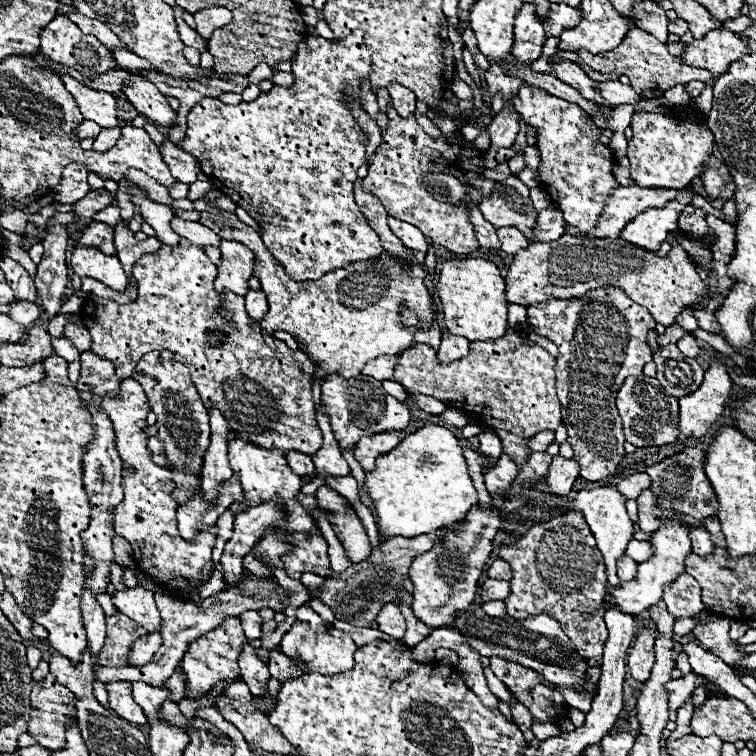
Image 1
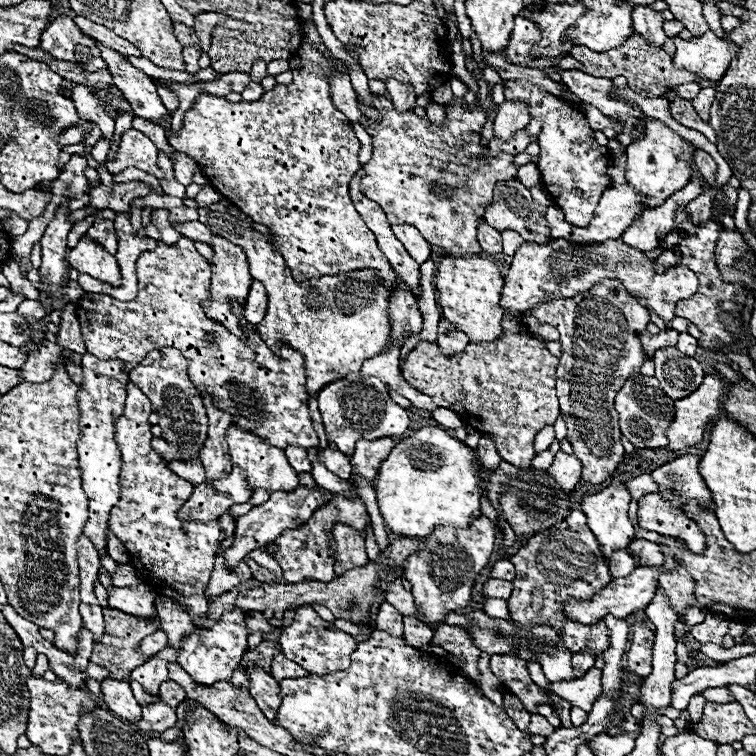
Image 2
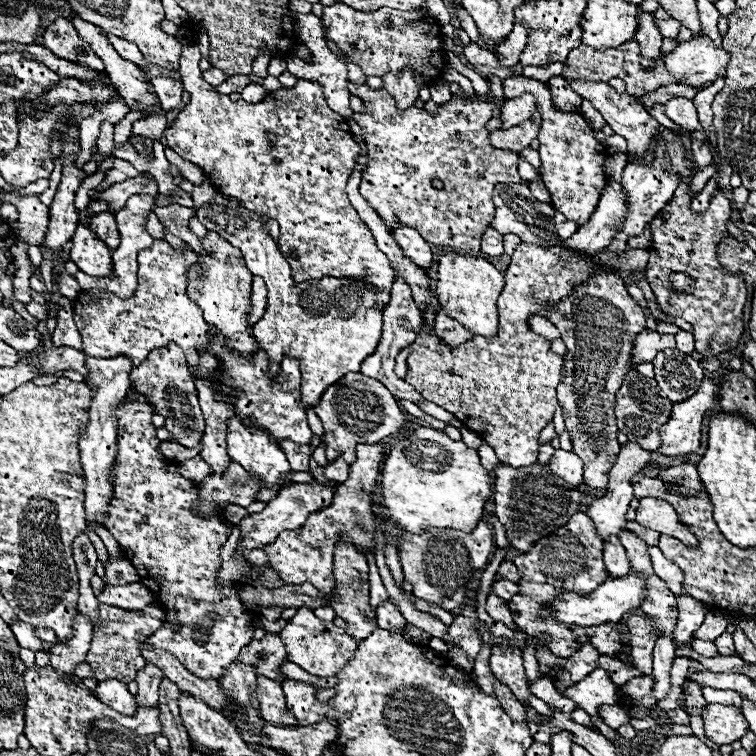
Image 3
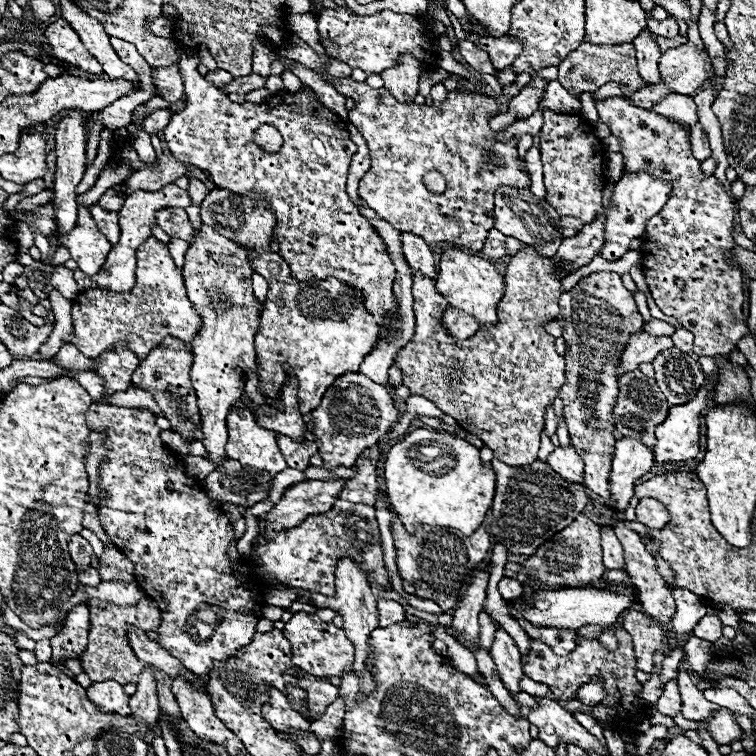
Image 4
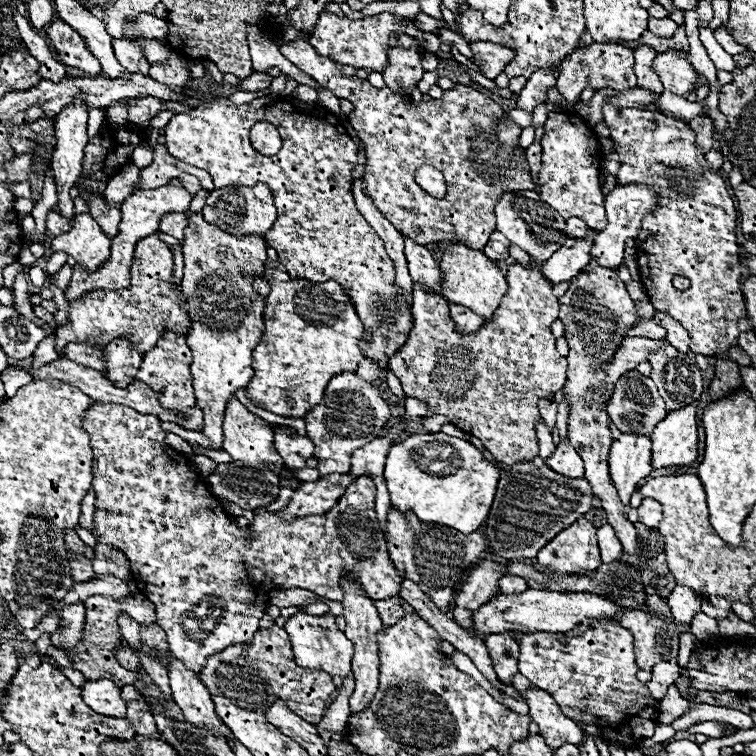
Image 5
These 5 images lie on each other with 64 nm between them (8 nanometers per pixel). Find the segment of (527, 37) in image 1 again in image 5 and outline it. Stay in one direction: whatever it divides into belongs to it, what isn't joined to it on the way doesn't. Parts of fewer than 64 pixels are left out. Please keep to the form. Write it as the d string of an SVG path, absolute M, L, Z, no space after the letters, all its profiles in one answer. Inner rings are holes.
M474 42L470 44L470 50L470 62L474 62L488 80L494 80L502 72L502 68L514 58L514 50L490 42Z

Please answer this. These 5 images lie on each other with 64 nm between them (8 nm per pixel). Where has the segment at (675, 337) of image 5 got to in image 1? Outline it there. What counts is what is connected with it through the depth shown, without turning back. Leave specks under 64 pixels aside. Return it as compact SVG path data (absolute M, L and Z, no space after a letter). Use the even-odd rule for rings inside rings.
M686 334L686 336L682 336L680 340L678 340L678 344L676 344L678 348L680 348L680 352L684 354L684 356L688 356L688 358L696 358L698 356L698 344L696 344L696 338L692 336L692 334Z

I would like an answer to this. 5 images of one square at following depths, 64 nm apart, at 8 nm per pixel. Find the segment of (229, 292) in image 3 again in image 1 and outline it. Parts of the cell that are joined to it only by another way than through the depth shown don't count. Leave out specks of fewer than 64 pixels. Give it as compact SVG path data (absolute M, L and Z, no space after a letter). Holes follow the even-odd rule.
M230 240L220 242L220 264L218 276L214 280L214 290L224 296L224 292L234 292L238 296L246 296L248 280L252 278L254 254L244 246Z

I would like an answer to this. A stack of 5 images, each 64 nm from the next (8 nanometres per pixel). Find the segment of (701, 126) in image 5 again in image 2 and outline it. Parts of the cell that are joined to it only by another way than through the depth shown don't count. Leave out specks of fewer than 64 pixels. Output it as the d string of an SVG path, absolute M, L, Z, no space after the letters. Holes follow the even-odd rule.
M696 150L694 152L694 164L696 164L696 170L704 176L706 184L712 184L714 174L716 174L716 162L712 160L712 156L706 154L704 150Z

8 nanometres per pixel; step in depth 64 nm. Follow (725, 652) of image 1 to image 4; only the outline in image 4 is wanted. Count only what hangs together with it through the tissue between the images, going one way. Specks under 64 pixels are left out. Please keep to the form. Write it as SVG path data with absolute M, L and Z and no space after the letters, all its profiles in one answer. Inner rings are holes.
M706 614L704 618L700 618L700 622L694 626L694 636L708 640L708 642L716 642L720 638L720 630L722 630L722 622L716 616Z

